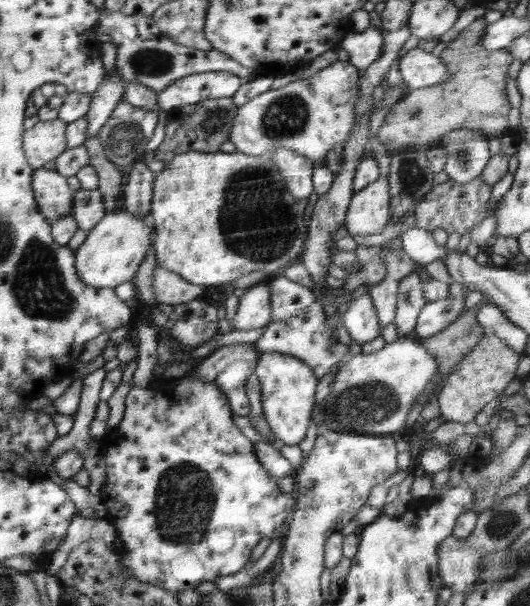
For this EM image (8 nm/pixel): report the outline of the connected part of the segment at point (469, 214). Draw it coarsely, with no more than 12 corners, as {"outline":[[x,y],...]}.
{"outline":[[482,176],[434,186],[416,227],[468,234],[488,217]]}

